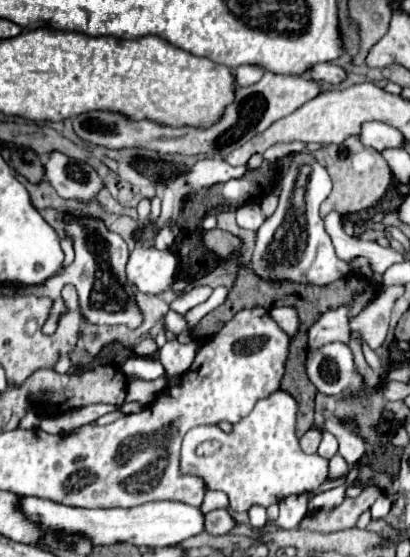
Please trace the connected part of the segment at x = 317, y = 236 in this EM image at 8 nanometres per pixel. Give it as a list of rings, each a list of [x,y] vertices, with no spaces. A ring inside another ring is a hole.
[[[295,151],[285,157],[291,159],[291,165],[281,181],[279,205],[257,231],[257,245],[251,255],[251,267],[267,281],[289,279],[299,283],[327,285],[345,277],[349,271],[349,265],[337,259],[331,237],[325,231],[323,219],[319,215],[319,205],[331,193],[331,177],[311,153]]]

